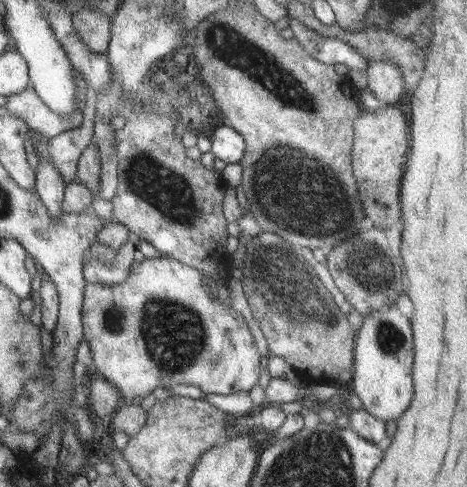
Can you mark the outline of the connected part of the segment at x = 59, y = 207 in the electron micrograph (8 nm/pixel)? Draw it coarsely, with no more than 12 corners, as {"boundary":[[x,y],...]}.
{"boundary":[[39,161],[35,190],[54,219],[64,210],[63,176]]}

